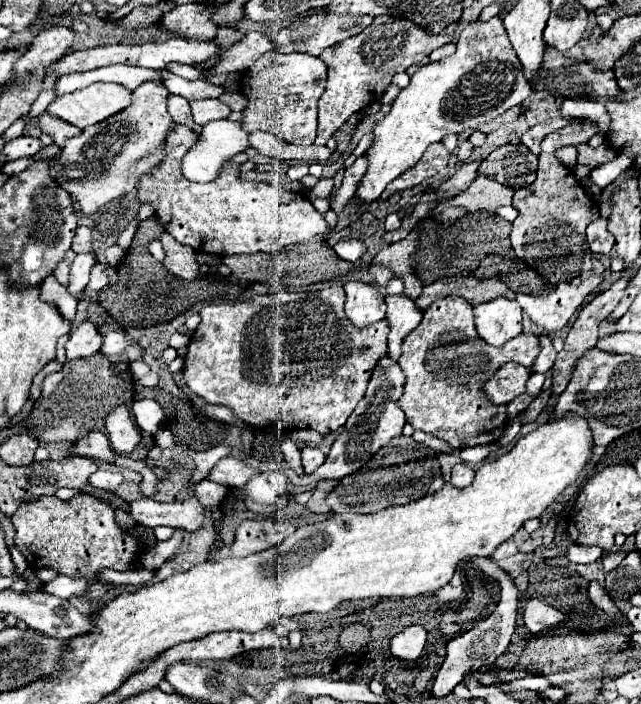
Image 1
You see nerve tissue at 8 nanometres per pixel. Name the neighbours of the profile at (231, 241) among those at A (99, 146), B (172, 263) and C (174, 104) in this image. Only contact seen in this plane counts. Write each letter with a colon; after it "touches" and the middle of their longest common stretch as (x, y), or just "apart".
A: touches (160, 160)
B: touches (180, 243)
C: touches (186, 126)

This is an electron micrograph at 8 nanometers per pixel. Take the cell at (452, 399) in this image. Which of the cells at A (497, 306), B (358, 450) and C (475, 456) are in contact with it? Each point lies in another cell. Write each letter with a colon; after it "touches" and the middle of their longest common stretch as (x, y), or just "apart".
A: touches (483, 339)
B: touches (402, 392)
C: touches (476, 445)

